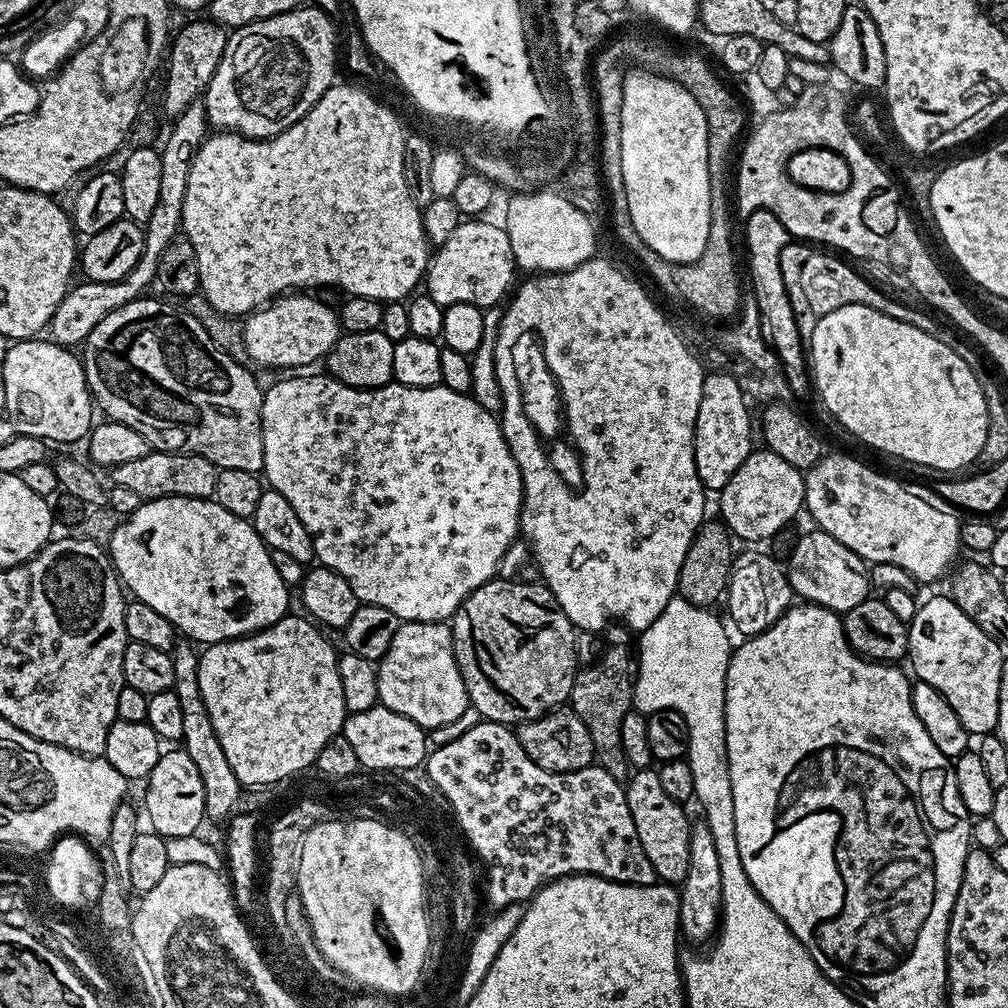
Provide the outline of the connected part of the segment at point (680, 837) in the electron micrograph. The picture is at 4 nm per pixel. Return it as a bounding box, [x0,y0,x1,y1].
[624,767,692,884]

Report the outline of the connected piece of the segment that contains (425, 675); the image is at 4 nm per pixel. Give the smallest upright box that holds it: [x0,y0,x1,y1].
[378,620,469,730]

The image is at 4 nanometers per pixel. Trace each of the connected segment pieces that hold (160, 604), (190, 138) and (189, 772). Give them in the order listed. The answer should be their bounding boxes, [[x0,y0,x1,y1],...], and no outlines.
[[110,496,290,646],[50,102,210,346],[144,750,206,836]]

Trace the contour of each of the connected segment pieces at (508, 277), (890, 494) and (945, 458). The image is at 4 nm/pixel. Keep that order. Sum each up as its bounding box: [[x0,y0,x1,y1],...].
[[426,218,516,310],[804,454,962,582],[810,306,988,474]]

